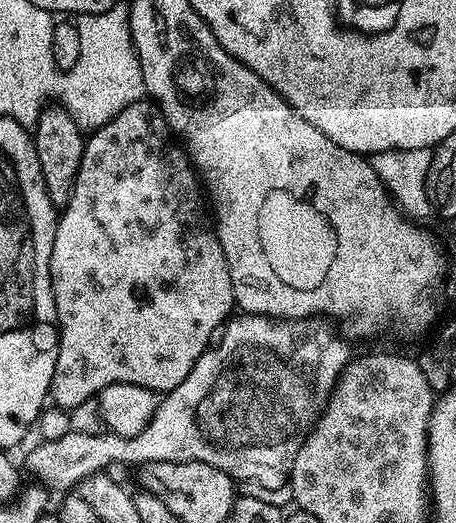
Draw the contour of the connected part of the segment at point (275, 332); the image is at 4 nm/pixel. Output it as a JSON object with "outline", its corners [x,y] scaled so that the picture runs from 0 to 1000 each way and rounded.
{"outline":[[[526,598],[498,612],[480,648],[482,663],[474,663],[476,660],[458,662],[456,669],[443,675],[443,683],[434,683],[425,706],[417,706],[408,728],[399,728],[399,736],[390,736],[379,748],[366,750],[344,769],[333,803],[320,813],[320,820],[311,820],[311,828],[303,828],[303,836],[279,839],[243,828],[200,832],[197,828],[162,828],[160,824],[143,822],[138,826],[140,832],[83,849],[64,866],[61,893],[90,916],[81,918],[116,941],[123,937],[132,939],[129,943],[149,943],[200,908],[235,902],[243,885],[300,885],[300,889],[320,885],[450,885],[452,889],[469,889],[469,897],[487,897],[487,904],[496,904],[511,920],[564,924],[583,935],[632,931],[640,912],[645,874],[654,874],[654,862],[662,859],[662,851],[684,826],[684,818],[702,803],[704,786],[693,780],[693,763],[684,763],[684,740],[693,740],[693,633],[684,633],[684,625],[675,625],[675,618],[664,610],[618,610],[583,602]]]}

